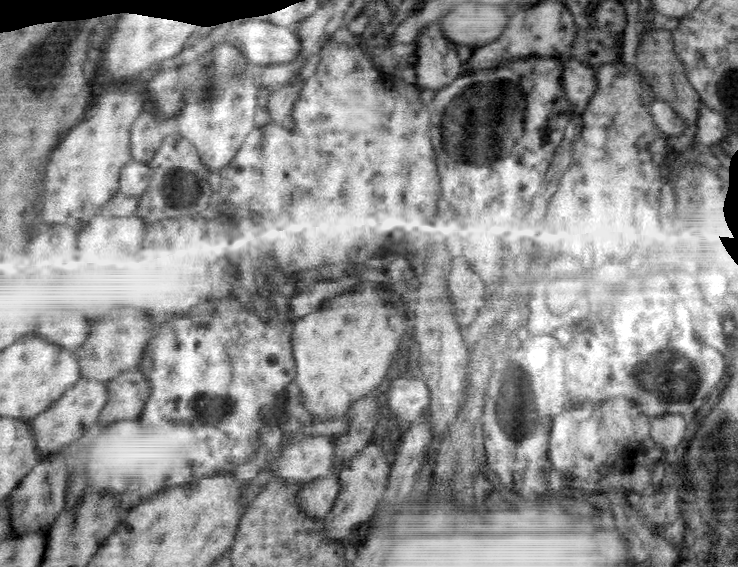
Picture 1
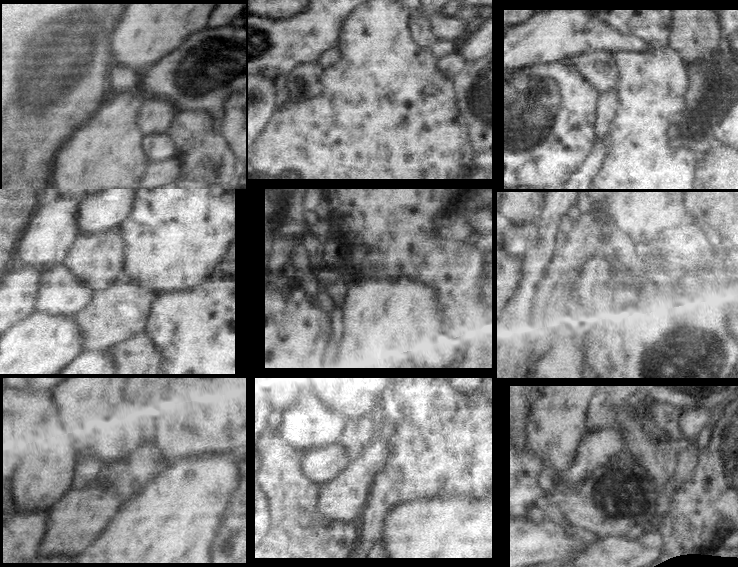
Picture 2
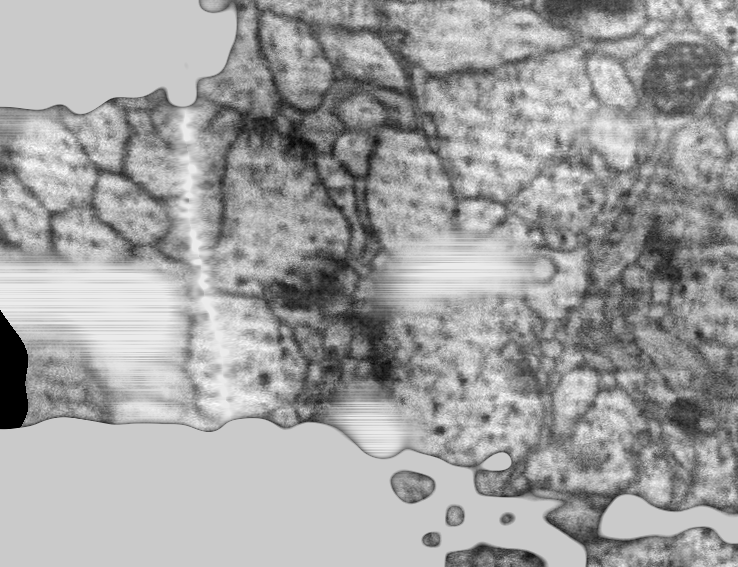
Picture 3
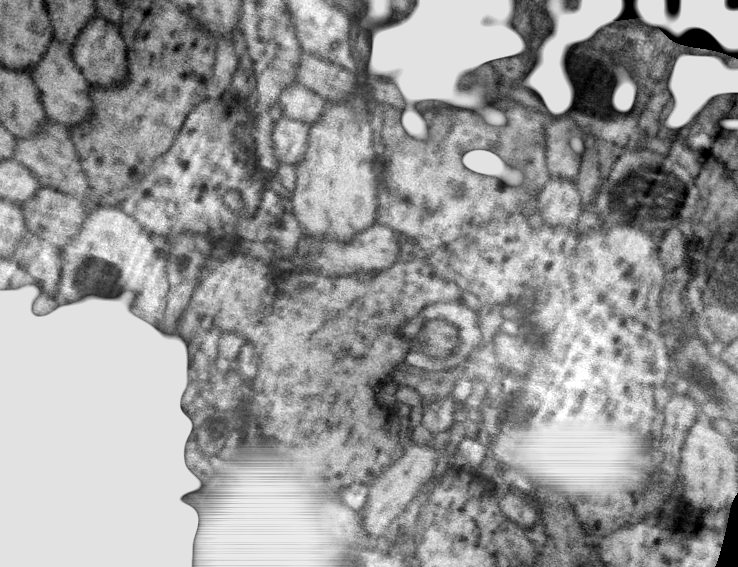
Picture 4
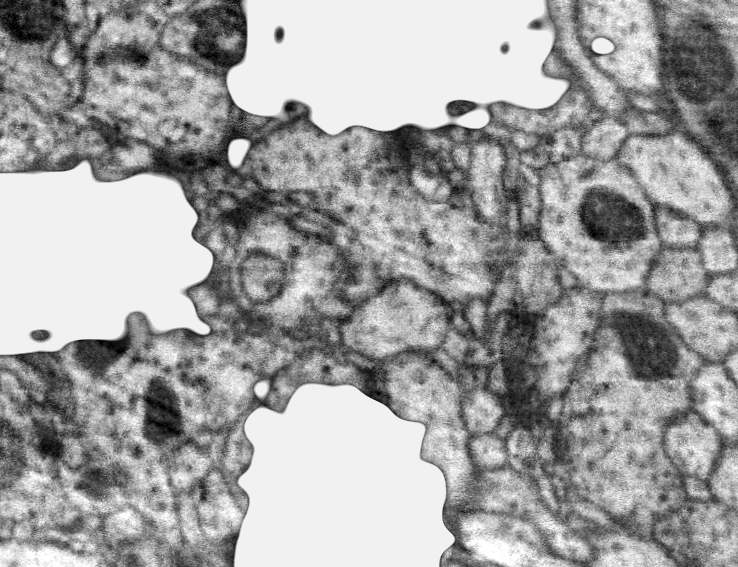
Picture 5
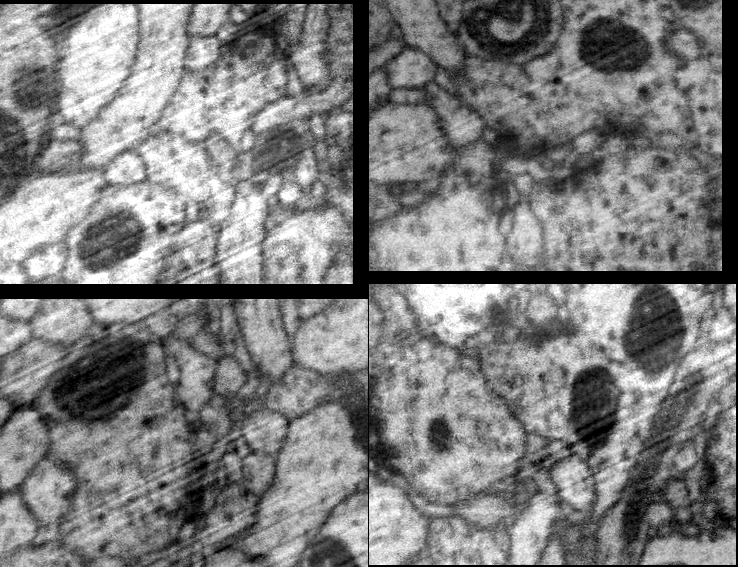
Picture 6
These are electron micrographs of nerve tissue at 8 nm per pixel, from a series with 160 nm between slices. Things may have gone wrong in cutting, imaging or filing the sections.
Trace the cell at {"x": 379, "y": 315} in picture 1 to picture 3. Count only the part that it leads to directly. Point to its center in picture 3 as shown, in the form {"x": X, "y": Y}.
{"x": 409, "y": 203}

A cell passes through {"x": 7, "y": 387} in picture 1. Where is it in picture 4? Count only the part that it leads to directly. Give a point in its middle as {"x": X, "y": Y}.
{"x": 11, "y": 95}

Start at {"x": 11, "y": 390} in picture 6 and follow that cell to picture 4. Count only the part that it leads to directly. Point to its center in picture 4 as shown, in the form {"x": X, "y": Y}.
{"x": 48, "y": 153}

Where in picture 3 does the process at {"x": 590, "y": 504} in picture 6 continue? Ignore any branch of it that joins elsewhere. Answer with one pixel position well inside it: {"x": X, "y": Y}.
{"x": 610, "y": 131}

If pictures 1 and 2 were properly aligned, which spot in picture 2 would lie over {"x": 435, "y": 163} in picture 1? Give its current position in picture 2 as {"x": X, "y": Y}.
{"x": 463, "y": 129}

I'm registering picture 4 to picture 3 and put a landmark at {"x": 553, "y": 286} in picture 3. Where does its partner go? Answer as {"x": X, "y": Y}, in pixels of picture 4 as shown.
{"x": 444, "y": 336}

